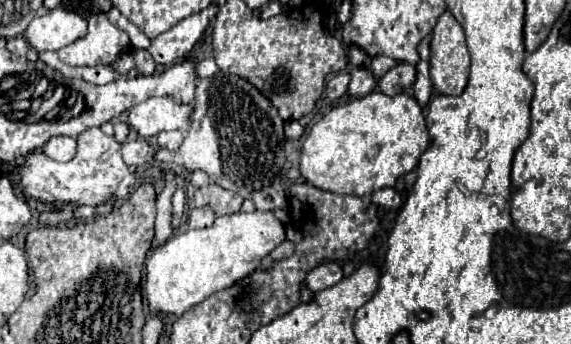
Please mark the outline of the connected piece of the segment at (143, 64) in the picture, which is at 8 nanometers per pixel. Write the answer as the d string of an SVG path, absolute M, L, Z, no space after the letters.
M132 50L132 56L134 56L134 60L136 60L136 70L140 72L140 74L144 74L144 76L150 76L152 72L154 72L154 68L156 68L156 62L152 60L152 56L148 54L148 50Z

